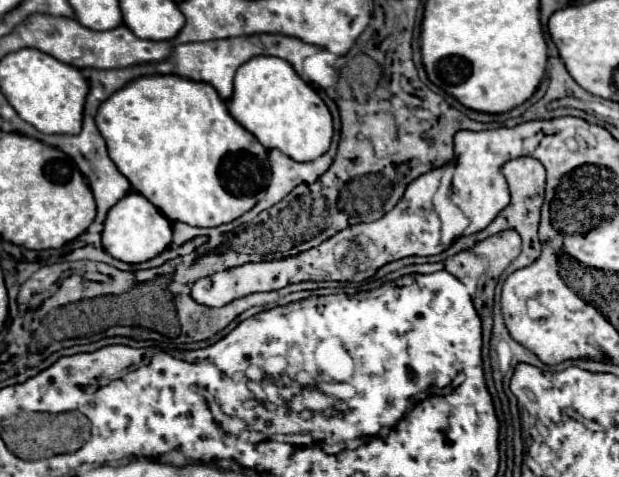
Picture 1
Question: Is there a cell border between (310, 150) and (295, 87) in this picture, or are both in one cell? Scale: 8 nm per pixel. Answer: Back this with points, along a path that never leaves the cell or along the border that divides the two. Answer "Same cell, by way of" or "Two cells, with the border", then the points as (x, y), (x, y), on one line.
Same cell, by way of (310, 133), (299, 125)

